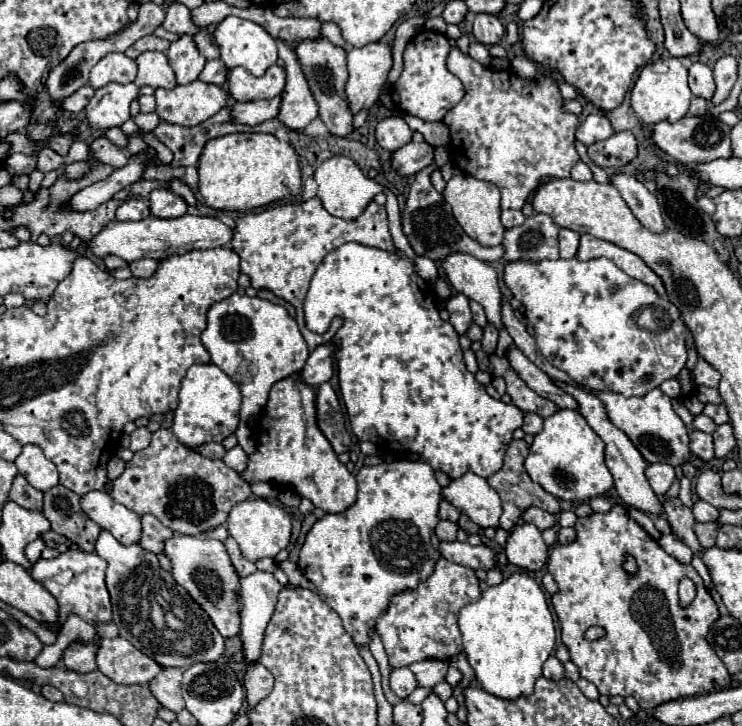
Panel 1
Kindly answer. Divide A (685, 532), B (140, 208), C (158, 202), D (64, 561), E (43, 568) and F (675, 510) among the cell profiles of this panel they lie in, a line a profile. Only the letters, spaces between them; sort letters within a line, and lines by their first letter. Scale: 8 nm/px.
A F
B
C
D E

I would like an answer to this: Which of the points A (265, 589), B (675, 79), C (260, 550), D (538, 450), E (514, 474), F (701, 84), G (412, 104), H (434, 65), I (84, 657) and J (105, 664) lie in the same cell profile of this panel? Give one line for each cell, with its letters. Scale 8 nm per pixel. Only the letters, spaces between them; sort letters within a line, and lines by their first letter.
A
B
C
D
E
F
G H
I
J

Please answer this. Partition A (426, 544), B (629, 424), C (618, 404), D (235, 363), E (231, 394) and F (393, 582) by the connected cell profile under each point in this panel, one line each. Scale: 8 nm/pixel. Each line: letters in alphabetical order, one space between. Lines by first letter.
A F
B C
D
E

